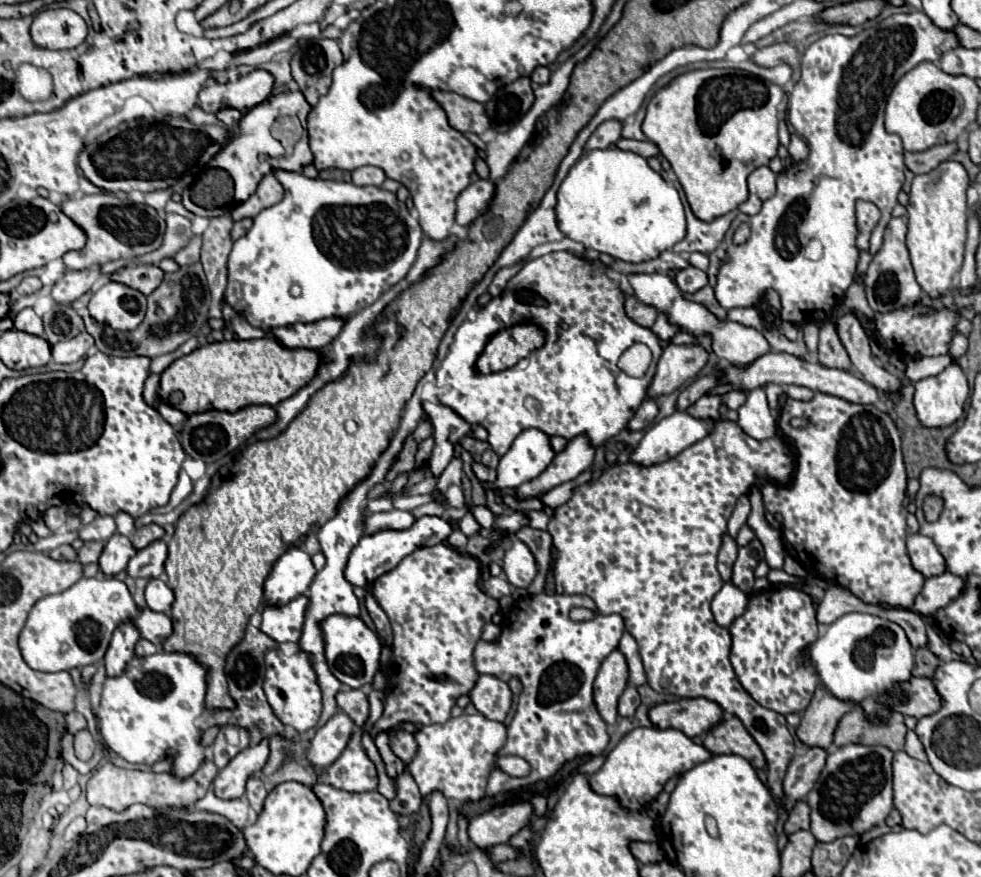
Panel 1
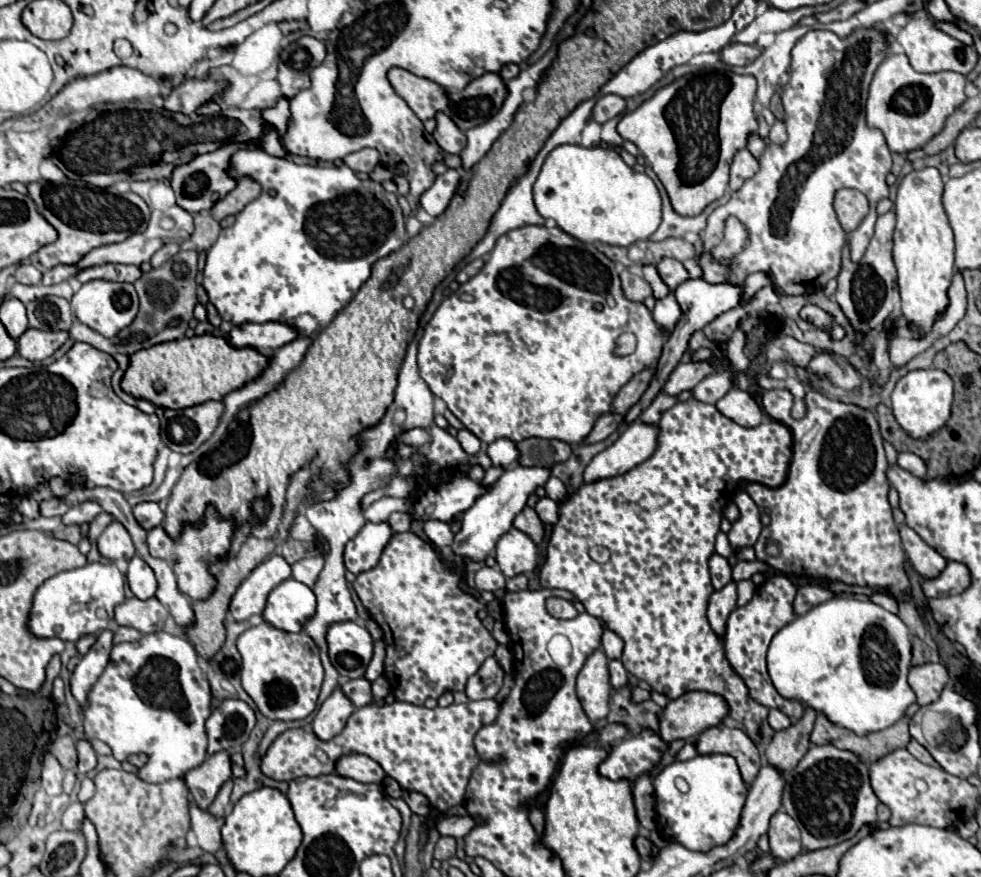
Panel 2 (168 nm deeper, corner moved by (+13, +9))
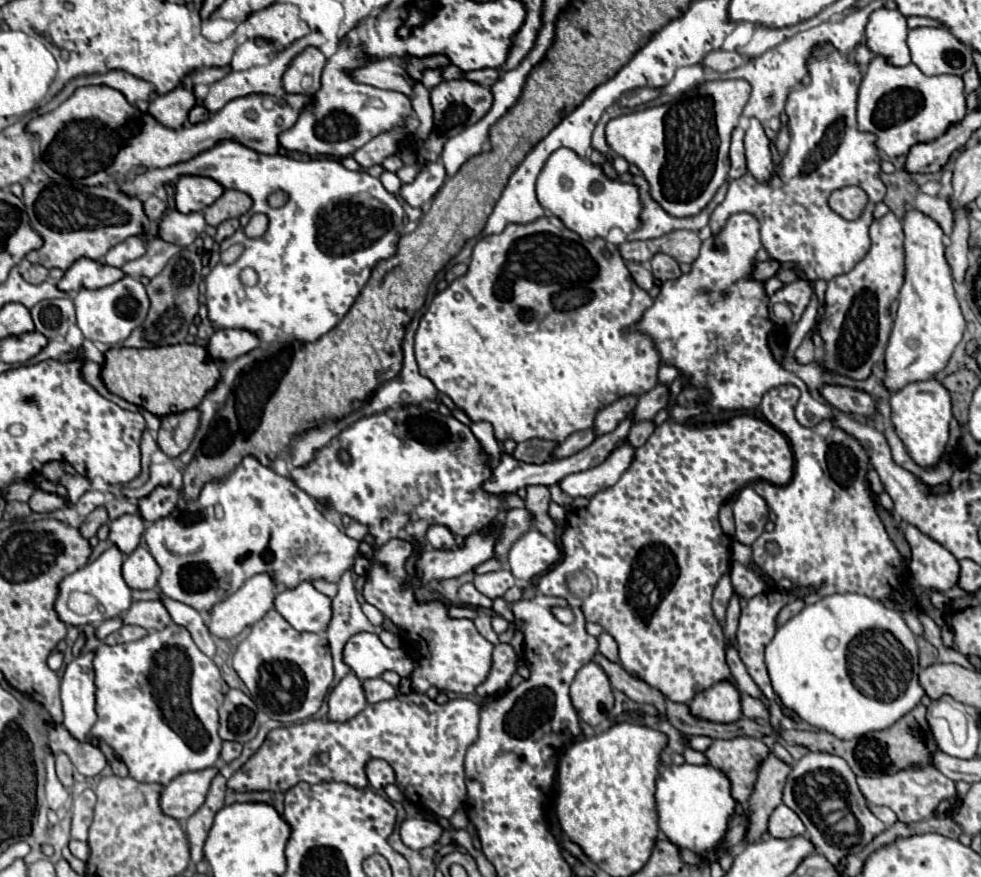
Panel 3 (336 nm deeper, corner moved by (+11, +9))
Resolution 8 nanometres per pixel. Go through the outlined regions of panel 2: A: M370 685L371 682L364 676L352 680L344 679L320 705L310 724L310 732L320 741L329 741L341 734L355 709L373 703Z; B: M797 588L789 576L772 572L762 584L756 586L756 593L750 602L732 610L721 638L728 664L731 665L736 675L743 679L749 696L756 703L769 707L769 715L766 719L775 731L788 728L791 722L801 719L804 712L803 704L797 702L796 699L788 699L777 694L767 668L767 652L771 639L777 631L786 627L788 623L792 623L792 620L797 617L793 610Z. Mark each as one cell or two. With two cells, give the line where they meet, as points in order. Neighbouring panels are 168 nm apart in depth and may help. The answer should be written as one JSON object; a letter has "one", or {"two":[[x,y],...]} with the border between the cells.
{"A":{"two":[[339,686],[340,690],[356,708]]},"B":{"two":[[769,708],[778,708],[791,721]]}}

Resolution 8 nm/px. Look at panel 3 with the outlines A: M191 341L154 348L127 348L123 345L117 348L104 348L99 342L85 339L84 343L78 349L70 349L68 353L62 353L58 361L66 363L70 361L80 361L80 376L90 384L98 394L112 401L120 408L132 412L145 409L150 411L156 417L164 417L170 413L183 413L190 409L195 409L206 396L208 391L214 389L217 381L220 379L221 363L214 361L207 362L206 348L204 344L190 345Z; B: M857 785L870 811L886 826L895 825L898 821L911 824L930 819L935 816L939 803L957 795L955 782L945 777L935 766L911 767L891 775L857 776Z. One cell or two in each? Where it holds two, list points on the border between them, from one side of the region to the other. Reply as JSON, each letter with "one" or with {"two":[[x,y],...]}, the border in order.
{"A":{"two":[[105,349],[99,368],[103,385],[113,394],[140,408]]},"B":{"two":[[868,805],[887,806],[898,820]]}}

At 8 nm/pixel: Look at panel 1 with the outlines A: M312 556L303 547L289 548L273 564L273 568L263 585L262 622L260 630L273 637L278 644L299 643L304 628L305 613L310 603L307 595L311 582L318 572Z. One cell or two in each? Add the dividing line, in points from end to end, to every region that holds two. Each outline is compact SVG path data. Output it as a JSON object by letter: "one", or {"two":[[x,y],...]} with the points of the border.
{"A":{"two":[[306,594],[297,595],[284,605],[265,604],[263,606]]}}

